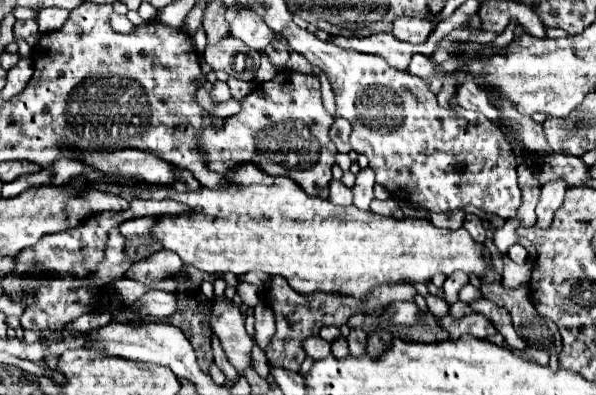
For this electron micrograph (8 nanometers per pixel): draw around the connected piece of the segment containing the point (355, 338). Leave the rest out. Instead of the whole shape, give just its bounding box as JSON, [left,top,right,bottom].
[347,331,367,355]

